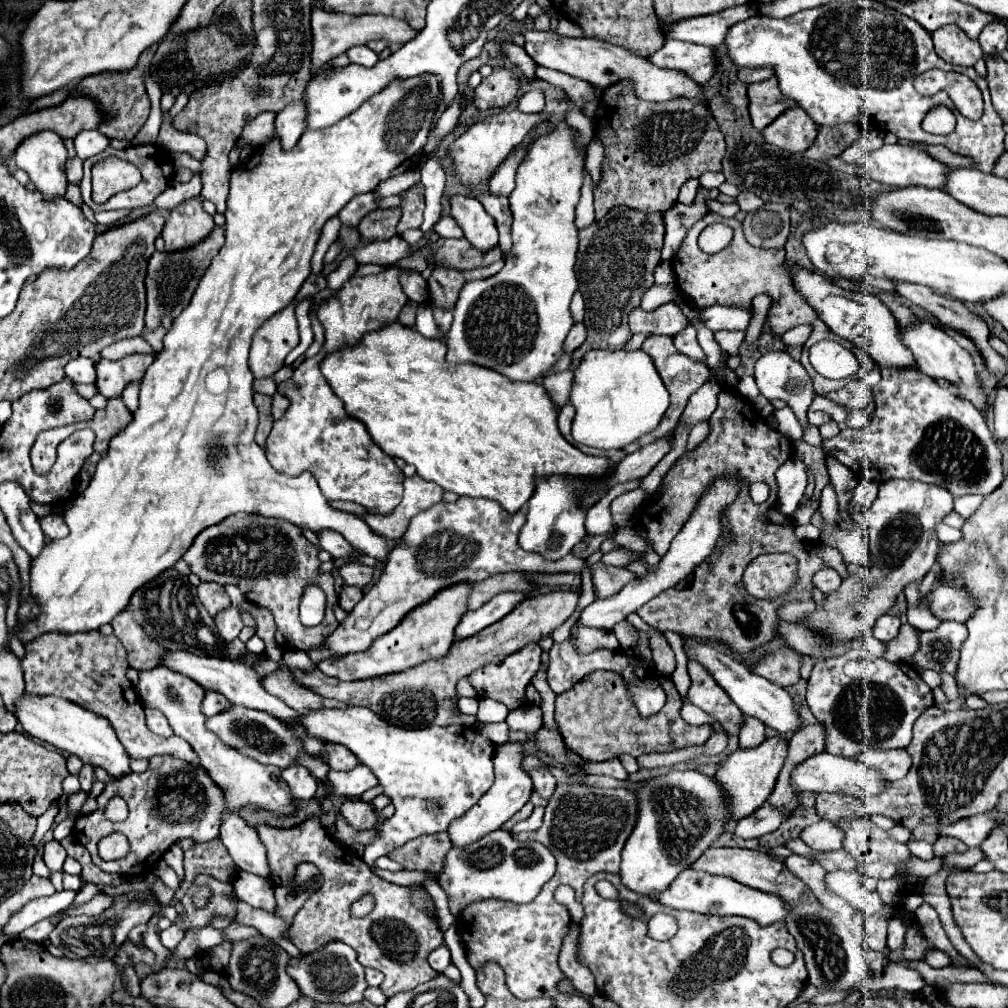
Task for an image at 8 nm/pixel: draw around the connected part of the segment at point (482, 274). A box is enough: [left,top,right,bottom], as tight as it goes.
[428,260,504,308]

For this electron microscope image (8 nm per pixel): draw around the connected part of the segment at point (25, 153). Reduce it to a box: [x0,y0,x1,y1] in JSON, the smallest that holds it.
[16,132,66,198]

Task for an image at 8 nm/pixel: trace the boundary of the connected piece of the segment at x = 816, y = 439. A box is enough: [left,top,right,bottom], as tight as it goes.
[802,425,830,456]

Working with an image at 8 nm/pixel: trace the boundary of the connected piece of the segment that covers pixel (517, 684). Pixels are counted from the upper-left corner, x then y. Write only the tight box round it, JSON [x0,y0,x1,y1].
[468,642,542,710]

